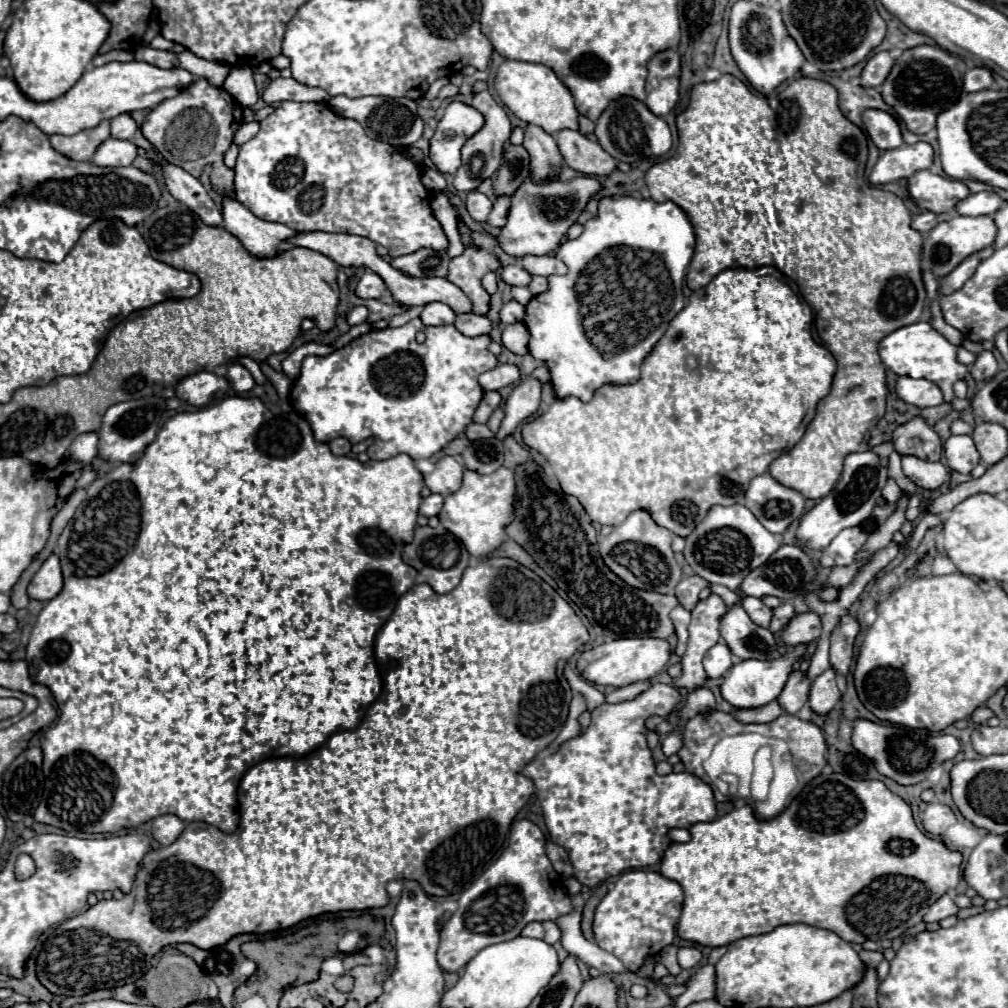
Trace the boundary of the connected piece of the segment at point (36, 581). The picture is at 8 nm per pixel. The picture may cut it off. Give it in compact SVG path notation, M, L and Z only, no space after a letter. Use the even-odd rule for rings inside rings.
M53 553L43 567L37 571L37 575L33 577L27 595L35 601L43 601L47 603L49 599L57 597L63 589L63 575L61 575L61 565L59 565L59 557Z

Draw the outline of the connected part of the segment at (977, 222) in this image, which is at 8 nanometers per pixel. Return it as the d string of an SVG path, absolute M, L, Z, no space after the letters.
M953 215L951 221L939 223L935 229L929 231L929 235L923 243L923 265L929 267L933 271L933 275L939 279L947 273L951 273L971 253L977 253L977 251L993 245L995 233L997 233L997 227L993 223L993 217L989 217L989 215L981 215L981 217Z

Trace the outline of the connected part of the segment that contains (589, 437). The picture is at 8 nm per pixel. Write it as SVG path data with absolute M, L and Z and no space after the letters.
M759 267L753 271L727 269L719 273L703 289L693 291L687 307L669 323L661 341L643 361L641 377L637 383L621 387L603 385L589 403L581 403L577 397L555 399L555 403L549 407L545 415L523 425L523 441L527 447L539 451L547 459L555 477L561 483L561 489L567 495L577 497L593 521L601 525L621 525L629 513L643 509L649 511L649 515L657 525L669 529L679 537L687 537L697 527L697 523L705 519L705 515L713 505L735 505L745 501L745 491L751 479L763 475L769 469L769 463L777 459L777 455L783 455L785 451L789 451L789 447L793 447L801 439L805 427L809 427L809 423L813 421L817 403L831 391L833 371L835 371L833 355L825 347L813 341L811 321L813 321L811 307L803 299L799 301L797 283L793 283L793 279L783 275L779 269L775 267Z

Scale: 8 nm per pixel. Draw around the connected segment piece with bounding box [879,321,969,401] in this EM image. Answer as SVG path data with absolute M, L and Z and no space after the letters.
M919 321L907 327L901 327L893 333L889 333L881 343L879 343L879 355L883 363L897 375L901 377L915 377L915 379L927 379L935 385L945 395L945 401L953 399L953 385L959 379L965 379L969 373L965 365L957 361L957 347L951 345L941 333L937 333L927 321Z

